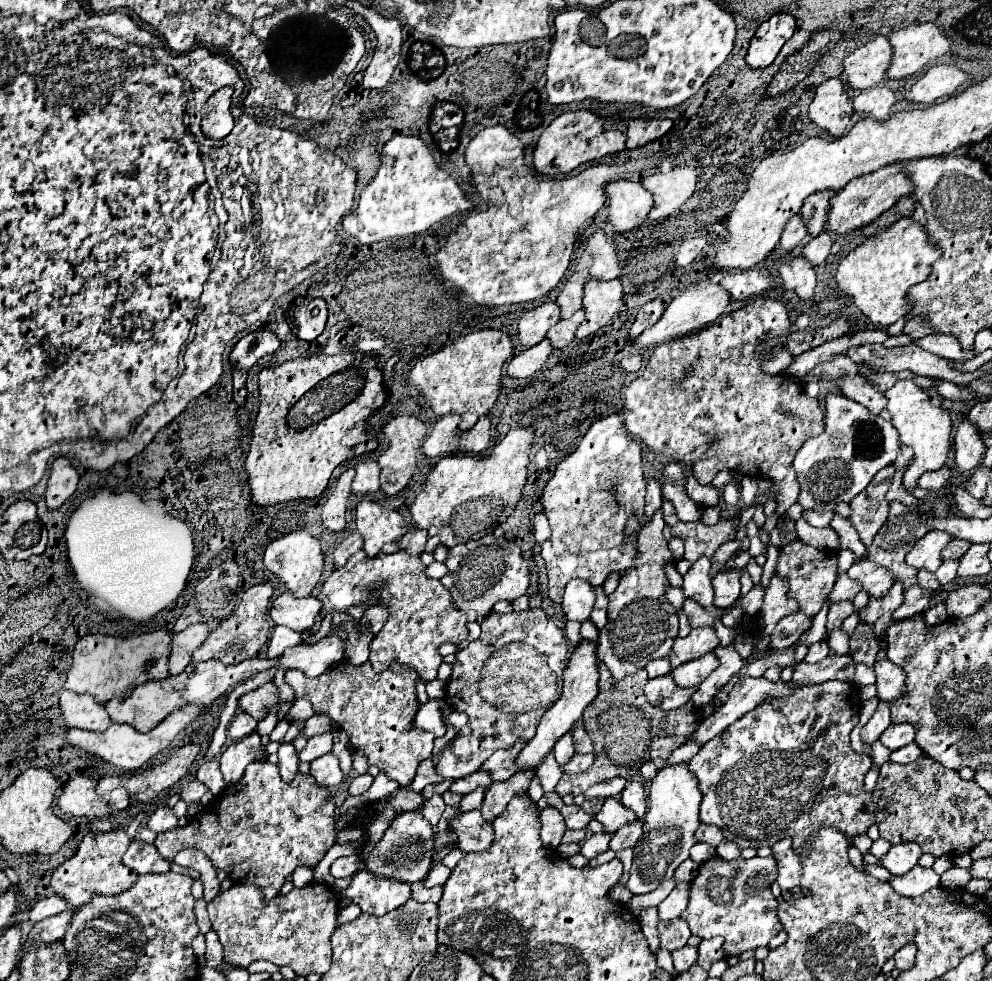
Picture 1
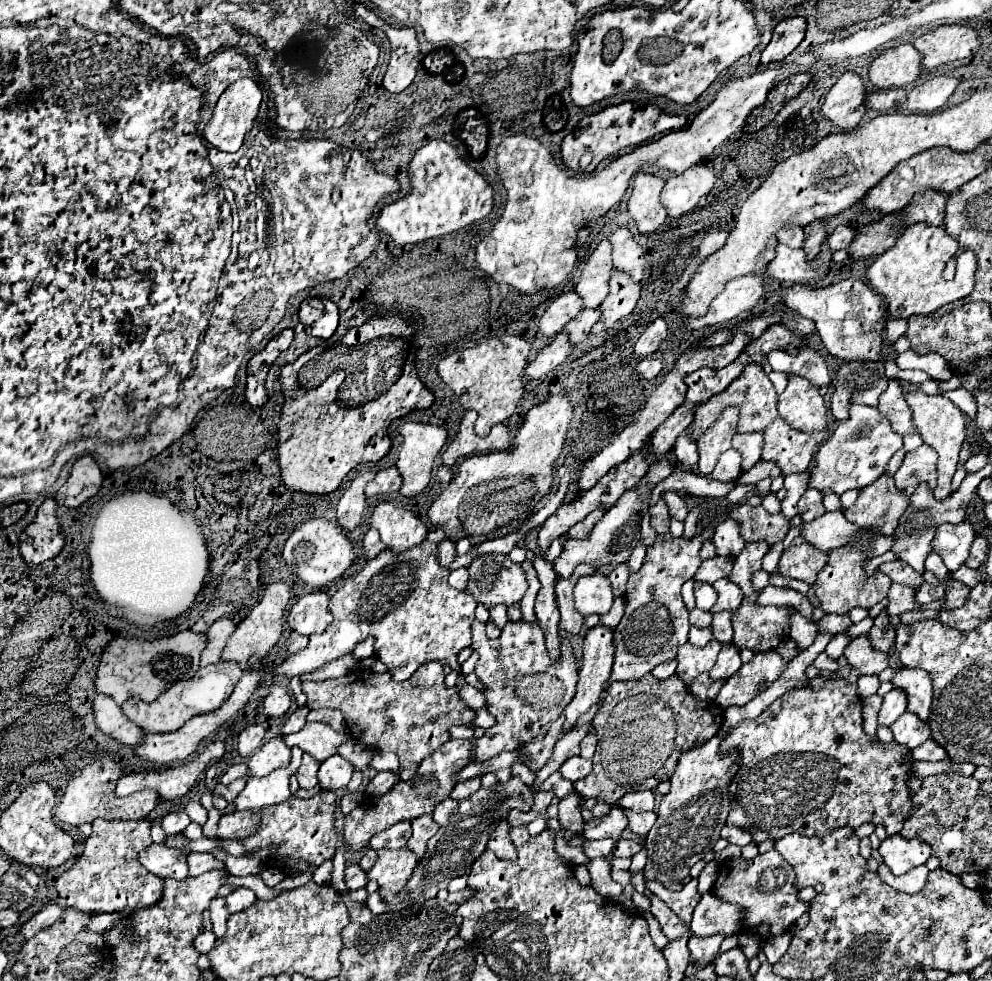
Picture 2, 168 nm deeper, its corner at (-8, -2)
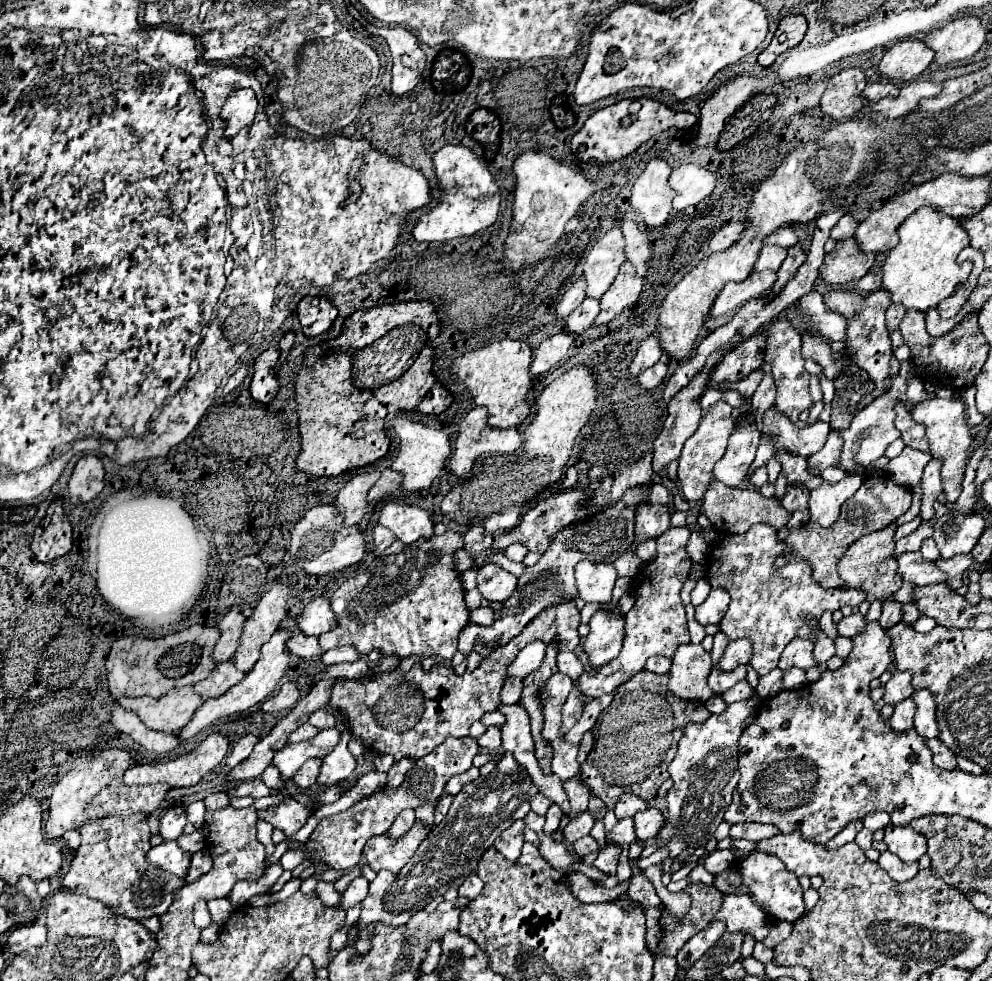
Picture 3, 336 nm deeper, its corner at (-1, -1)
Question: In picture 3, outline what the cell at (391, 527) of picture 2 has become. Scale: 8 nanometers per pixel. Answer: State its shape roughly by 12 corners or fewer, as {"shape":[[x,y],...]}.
{"shape":[[384,505],[378,525],[398,541],[432,537],[432,517],[414,505]]}

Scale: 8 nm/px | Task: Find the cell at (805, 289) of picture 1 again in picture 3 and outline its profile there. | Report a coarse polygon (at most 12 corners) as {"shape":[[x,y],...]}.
{"shape":[[764,245],[754,271],[778,271],[786,249]]}

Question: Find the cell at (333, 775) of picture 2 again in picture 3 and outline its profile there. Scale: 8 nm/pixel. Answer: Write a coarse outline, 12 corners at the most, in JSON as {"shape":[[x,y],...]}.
{"shape":[[351,735],[322,759],[318,785],[338,785],[352,777],[356,759],[348,751]]}

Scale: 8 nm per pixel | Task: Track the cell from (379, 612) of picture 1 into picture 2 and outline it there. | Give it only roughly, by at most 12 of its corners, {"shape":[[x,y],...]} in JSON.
{"shape":[[363,640],[353,650],[355,660],[373,656],[373,640]]}

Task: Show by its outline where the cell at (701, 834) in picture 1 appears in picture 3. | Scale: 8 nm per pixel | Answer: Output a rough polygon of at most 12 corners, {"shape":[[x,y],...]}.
{"shape":[[738,823],[732,839],[760,841],[776,833],[774,825]]}

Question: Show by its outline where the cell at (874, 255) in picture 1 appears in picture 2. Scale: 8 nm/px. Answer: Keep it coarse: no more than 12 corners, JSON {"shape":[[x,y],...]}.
{"shape":[[913,224],[867,268],[889,316],[929,316],[969,296],[943,280],[959,242]]}

